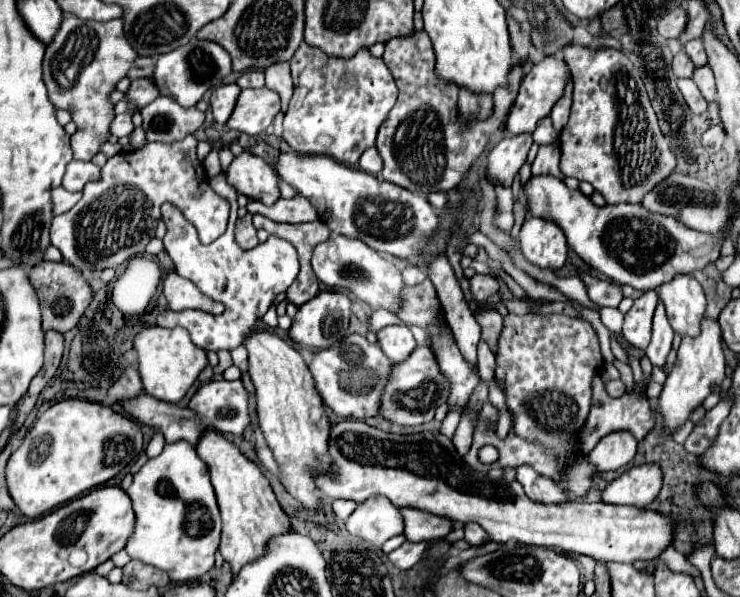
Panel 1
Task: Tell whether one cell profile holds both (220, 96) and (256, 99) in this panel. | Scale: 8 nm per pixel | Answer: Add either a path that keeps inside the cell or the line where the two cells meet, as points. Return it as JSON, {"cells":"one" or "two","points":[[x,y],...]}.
{"cells":"two","points":[[225,127],[227,120],[232,116],[237,98],[242,89]]}

